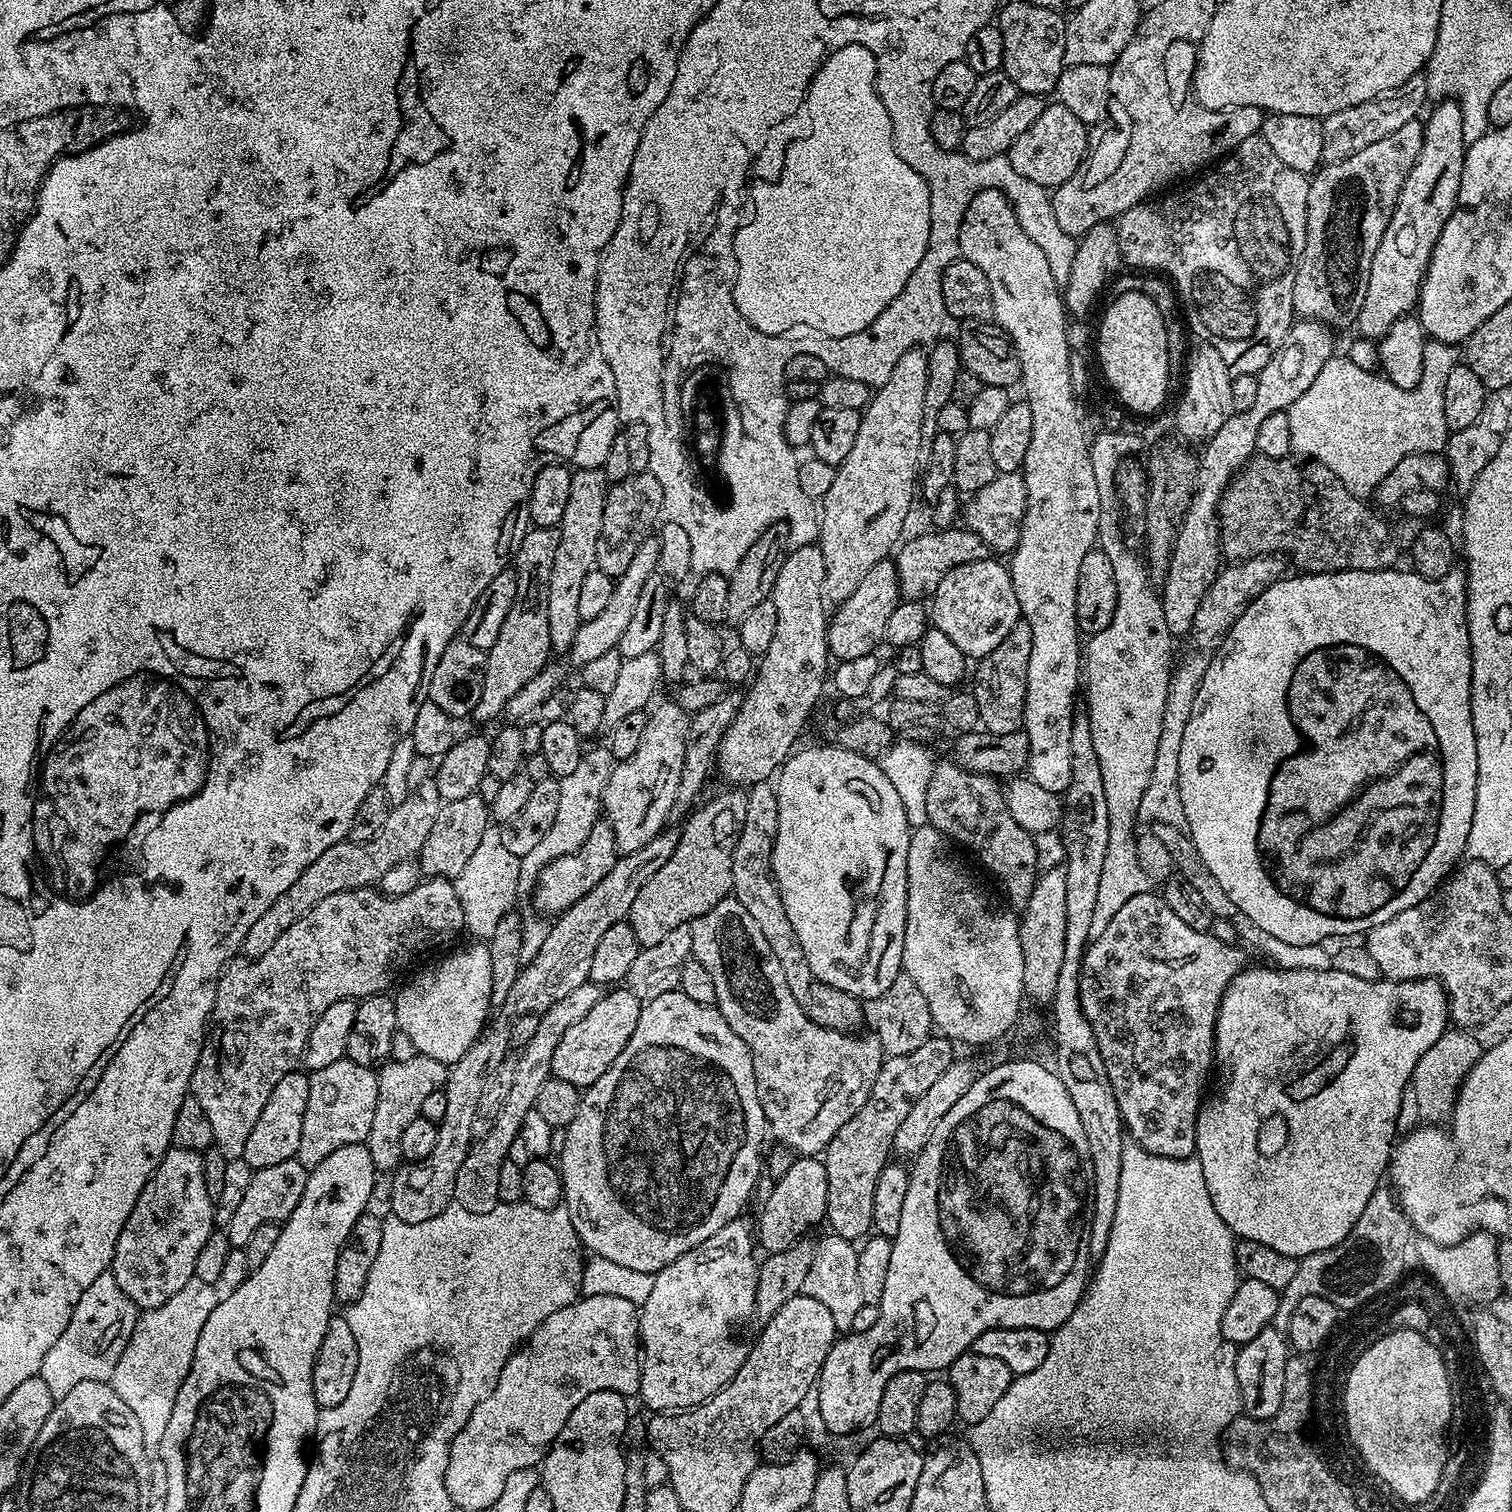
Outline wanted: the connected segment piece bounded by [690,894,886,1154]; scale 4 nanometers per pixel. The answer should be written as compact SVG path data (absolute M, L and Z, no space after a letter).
M729 894L710 906L710 910L692 921L690 927L692 956L702 962L702 966L710 970L710 978L714 978L715 1007L719 1008L734 1034L742 1038L742 1042L748 1041L748 1032L756 1032L756 1036L752 1036L752 1040L756 1040L756 1052L760 1052L760 1044L764 1044L764 1048L772 1048L772 1064L764 1064L764 1084L756 1084L771 1135L773 1132L781 1145L791 1148L797 1154L823 1153L830 1138L834 1138L834 1134L838 1134L838 1130L850 1122L855 1112L862 1110L880 1065L886 1059L884 1047L875 1035L835 1032L818 1026L811 1020L797 993L786 986L782 966L770 950L766 938L762 938L758 922L750 918L746 906L742 906L742 902L738 902L735 896Z

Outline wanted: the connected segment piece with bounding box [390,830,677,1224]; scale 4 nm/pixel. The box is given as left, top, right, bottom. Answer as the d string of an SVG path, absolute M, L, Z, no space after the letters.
M660 830L654 839L646 842L646 846L623 853L614 866L610 866L610 874L606 874L606 878L602 878L594 890L578 898L578 902L555 917L556 925L545 931L538 954L521 967L514 986L510 986L506 1002L499 1005L498 1012L505 1017L500 1016L496 1021L493 1019L470 1046L470 1050L466 1050L466 1054L462 1054L462 1058L451 1065L446 1085L446 1114L438 1126L438 1142L434 1142L430 1158L408 1162L395 1169L391 1177L391 1215L411 1224L430 1222L430 1218L442 1214L442 1210L453 1203L458 1170L474 1143L474 1122L488 1071L505 1063L504 1051L510 1048L510 1022L518 1016L545 1012L554 1006L554 1002L566 998L570 990L578 990L578 986L589 983L590 961L594 959L594 950L602 934L627 917L630 906L634 906L634 898L638 898L638 890L642 890L649 878L670 860L670 854L674 854L676 838L675 831Z

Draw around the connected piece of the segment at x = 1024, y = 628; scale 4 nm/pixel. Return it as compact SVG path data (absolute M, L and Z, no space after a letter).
M1019 619L1016 625L990 650L990 654L975 661L976 669L971 669L970 691L978 702L978 714L983 731L990 734L1010 734L1021 731L1024 723L1024 703L1026 702L1026 674L1030 666L1030 646L1034 646L1034 637L1030 635L1030 626Z

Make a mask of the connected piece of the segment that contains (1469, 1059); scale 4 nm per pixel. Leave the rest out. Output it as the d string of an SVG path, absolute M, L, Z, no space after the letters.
M1449 1030L1418 1058L1418 1066L1414 1066L1414 1074L1410 1081L1410 1096L1416 1099L1416 1108L1425 1116L1425 1121L1440 1122L1440 1119L1451 1113L1456 1103L1456 1095L1460 1093L1460 1085L1468 1076L1468 1071L1476 1065L1482 1049L1478 1038L1468 1030Z

